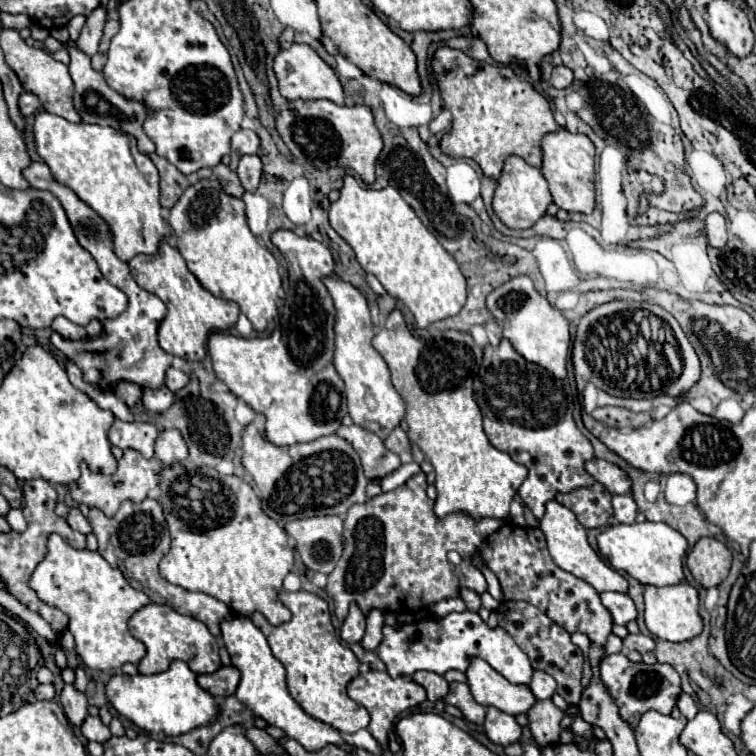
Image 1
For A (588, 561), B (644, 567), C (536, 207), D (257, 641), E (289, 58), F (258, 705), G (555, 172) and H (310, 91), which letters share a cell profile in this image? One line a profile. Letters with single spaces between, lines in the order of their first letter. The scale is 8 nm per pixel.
A
B
C
D F
E H
G

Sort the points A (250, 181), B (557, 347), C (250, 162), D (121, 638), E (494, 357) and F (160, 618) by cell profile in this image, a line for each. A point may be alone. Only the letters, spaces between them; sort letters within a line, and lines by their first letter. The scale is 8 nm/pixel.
A C
B
D
E
F

